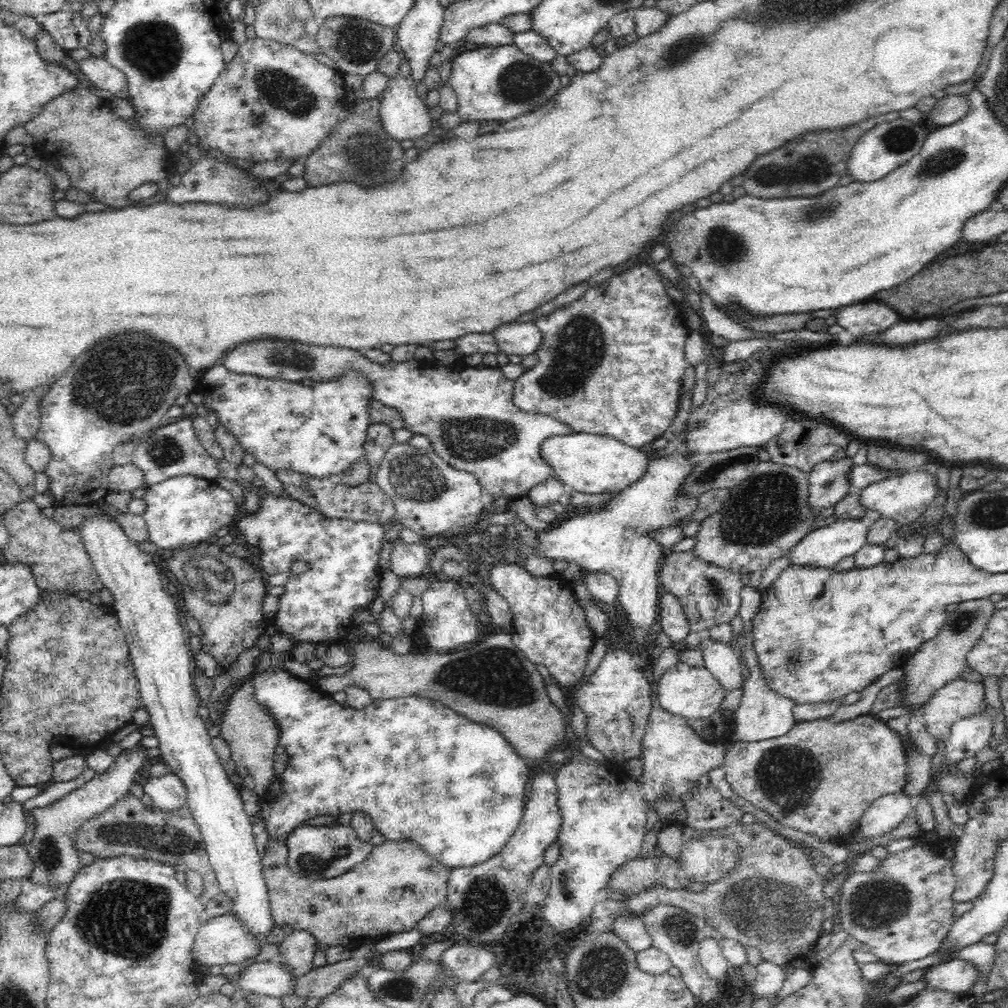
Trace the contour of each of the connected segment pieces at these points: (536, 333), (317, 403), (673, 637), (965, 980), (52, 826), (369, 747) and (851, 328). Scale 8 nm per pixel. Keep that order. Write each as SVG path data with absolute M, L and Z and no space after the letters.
M533 320L501 324L492 330L491 335L502 353L520 357L534 353L542 342L541 332Z
M222 364L207 369L195 386L195 392L203 396L204 408L218 415L220 426L234 434L249 457L274 472L290 469L318 478L340 475L360 457L364 457L365 438L372 424L368 418L369 404L374 401L372 391L373 380L363 372L346 372L342 378L305 386L302 381L288 382L238 374Z
M661 588L658 603L658 622L672 644L679 645L691 632L686 615L678 597Z
M949 957L929 966L925 970L923 980L926 981L926 989L963 993L977 981L978 977L979 972L973 964Z
M139 746L122 750L115 758L115 764L108 768L107 772L95 775L89 782L60 797L53 803L43 808L34 808L34 837L27 844L27 851L34 861L34 868L29 874L29 879L34 884L49 884L49 886L64 886L74 880L75 874L81 869L78 849L74 845L72 836L80 830L84 820L90 820L92 816L98 816L100 812L116 804L120 798L129 794L132 782L137 780L140 769L144 766L144 760L148 758L145 746Z
M280 668L254 674L252 681L258 703L274 715L280 726L280 744L289 757L282 776L276 776L260 800L258 813L270 839L286 839L297 826L316 816L360 811L370 816L374 828L388 840L410 840L453 869L491 859L520 824L529 764L495 728L472 722L426 697L373 701L366 708L341 706L310 682Z
M869 299L837 308L833 317L841 328L845 328L853 336L888 330L891 325L902 320L898 312L894 312L883 302Z

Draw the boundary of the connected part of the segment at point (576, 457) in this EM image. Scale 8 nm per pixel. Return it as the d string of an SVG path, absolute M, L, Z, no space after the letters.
M572 433L544 440L540 456L554 470L553 475L569 490L584 494L620 493L643 477L653 454L630 448L615 438L598 434Z

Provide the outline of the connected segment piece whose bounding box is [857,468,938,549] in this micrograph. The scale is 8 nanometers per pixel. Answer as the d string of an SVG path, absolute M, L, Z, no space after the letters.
M923 469L910 470L900 472L900 474L893 474L891 477L886 477L884 480L873 482L864 488L861 488L857 492L859 493L859 499L861 505L865 510L876 510L882 517L888 517L894 519L898 523L896 532L886 540L883 544L884 548L894 548L898 536L898 529L901 526L907 525L912 521L915 521L926 509L927 506L934 500L936 496L936 484L935 478Z

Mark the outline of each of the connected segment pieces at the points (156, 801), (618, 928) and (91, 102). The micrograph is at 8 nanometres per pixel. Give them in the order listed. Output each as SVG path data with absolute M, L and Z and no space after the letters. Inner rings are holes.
M170 772L164 776L151 776L143 790L153 800L153 806L164 812L180 810L186 805L186 787L179 776Z
M616 916L612 932L619 936L634 952L639 953L653 946L652 935L648 933L642 916Z
M80 76L78 86L50 99L40 114L25 124L34 137L37 161L58 161L71 187L110 207L144 207L164 202L168 188L172 187L168 184L171 154L164 139L161 136L146 139L137 122L114 115L110 100L93 95L90 86L93 84ZM146 182L158 182L158 186ZM145 198L148 200L142 200Z

